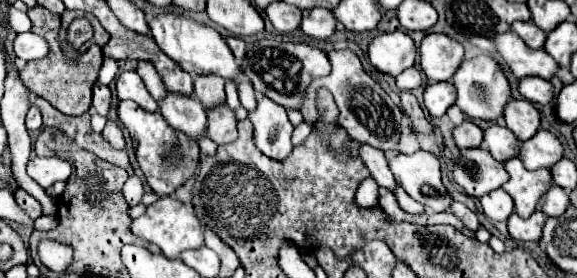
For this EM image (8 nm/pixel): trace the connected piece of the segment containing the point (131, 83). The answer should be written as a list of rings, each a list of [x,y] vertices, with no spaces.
[[[124,71],[116,79],[116,95],[120,101],[122,99],[136,101],[146,111],[158,111],[158,103],[150,97],[150,93],[146,91],[146,87],[136,71]]]

